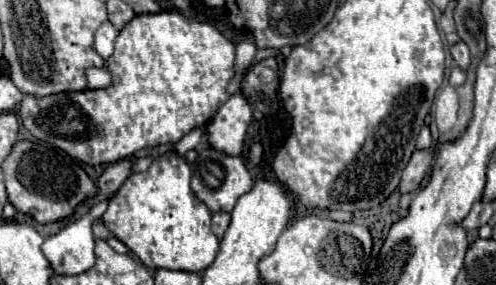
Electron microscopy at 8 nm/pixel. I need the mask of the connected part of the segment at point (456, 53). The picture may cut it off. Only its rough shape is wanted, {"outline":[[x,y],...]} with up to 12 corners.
{"outline":[[465,42],[451,46],[453,60],[467,70],[471,54]]}

